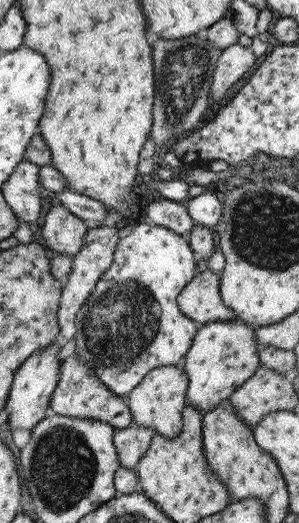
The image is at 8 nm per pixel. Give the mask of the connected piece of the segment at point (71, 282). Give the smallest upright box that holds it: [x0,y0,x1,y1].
[56,225,119,344]

